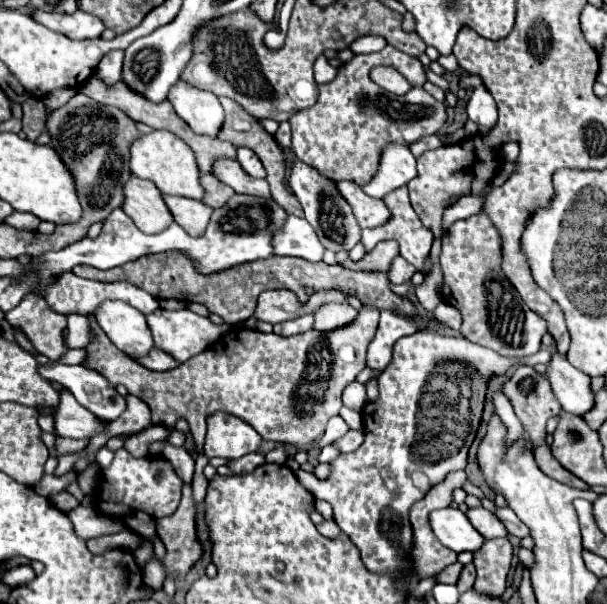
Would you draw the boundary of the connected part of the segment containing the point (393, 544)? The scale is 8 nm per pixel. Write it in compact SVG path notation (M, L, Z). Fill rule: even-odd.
M420 330L396 340L392 362L378 376L378 398L362 408L362 424L366 432L362 446L356 452L334 458L330 462L332 470L324 482L312 472L299 469L295 473L297 480L314 494L314 498L332 504L334 522L356 544L368 570L390 574L392 578L404 578L404 570L410 570L408 556L412 548L412 526L408 510L416 500L424 498L432 484L442 482L450 470L466 468L468 450L482 422L488 382L498 374L506 374L512 364L516 364L516 360L476 346L462 336Z

